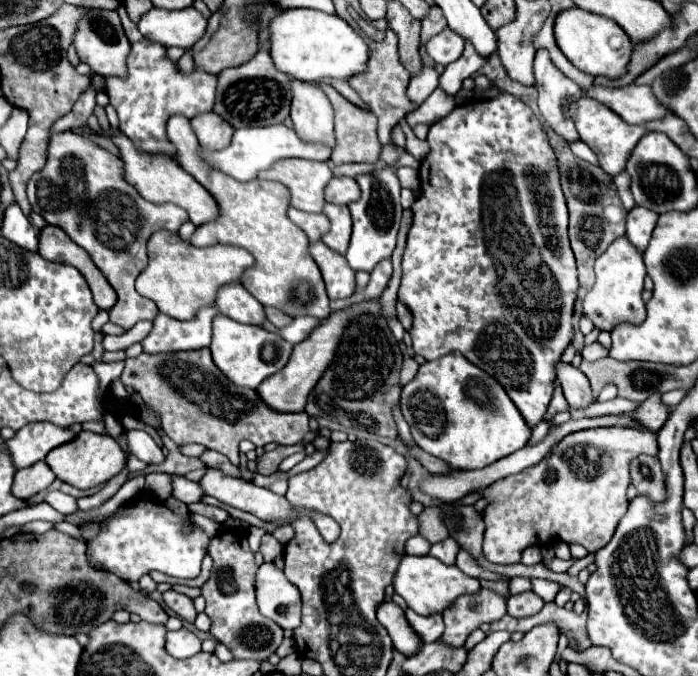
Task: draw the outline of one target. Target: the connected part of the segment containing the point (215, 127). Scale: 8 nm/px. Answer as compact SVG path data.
M203 113L199 117L189 119L189 123L191 123L191 129L195 131L199 143L207 149L223 149L231 141L233 127L217 113Z

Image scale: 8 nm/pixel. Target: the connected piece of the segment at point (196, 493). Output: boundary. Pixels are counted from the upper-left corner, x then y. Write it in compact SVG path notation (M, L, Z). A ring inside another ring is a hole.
M171 475L171 495L175 499L191 505L191 503L201 501L203 491L201 491L201 487L197 483L193 483L193 481L189 481L189 479L181 477L181 475Z

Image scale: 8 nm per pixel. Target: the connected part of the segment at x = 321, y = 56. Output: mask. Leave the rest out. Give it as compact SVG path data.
M285 9L269 23L269 55L273 65L299 81L323 81L325 77L349 79L361 73L367 63L369 49L365 41L337 15L315 9Z

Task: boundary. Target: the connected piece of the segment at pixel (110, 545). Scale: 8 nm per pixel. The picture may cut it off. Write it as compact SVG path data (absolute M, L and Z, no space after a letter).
M149 493L139 495L131 505L127 515L111 517L109 523L101 525L99 535L89 543L87 555L101 563L103 569L129 581L139 581L139 577L149 571L161 571L181 579L197 577L201 571L201 559L207 553L209 537L199 527L191 533L183 533L183 521Z

